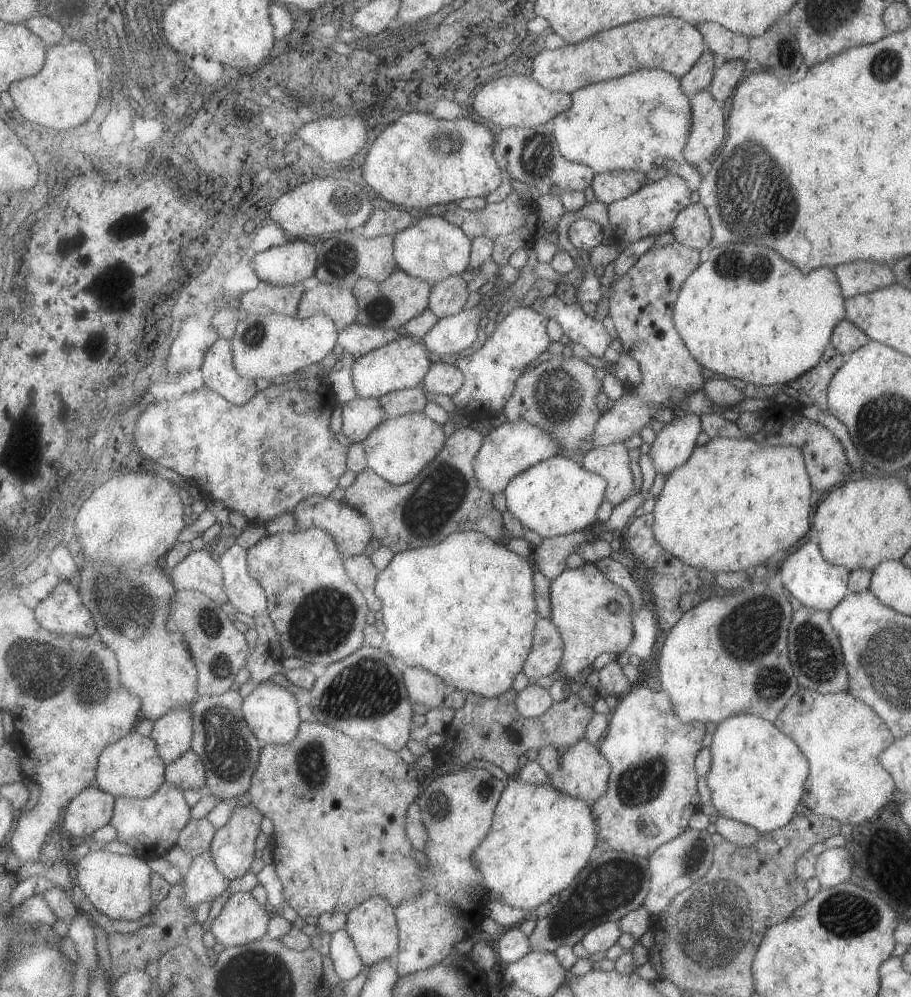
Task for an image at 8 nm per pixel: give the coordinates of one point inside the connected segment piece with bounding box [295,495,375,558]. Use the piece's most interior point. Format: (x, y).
(353, 530)

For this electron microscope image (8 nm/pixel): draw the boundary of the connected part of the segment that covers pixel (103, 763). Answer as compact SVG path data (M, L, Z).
M138 731L108 746L102 753L97 780L99 787L117 797L147 799L154 796L167 780L167 764L158 750L153 736L144 736Z

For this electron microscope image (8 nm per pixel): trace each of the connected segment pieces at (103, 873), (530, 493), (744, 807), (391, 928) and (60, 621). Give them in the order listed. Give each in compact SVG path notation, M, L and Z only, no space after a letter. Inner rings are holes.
M94 846L91 851L80 860L76 861L76 865L78 868L78 874L77 874L77 881L81 885L82 889L84 890L85 894L88 896L89 900L106 916L108 916L110 919L114 919L116 922L119 921L131 921L131 920L140 920L140 918L144 918L146 914L150 914L150 910L154 908L154 900L152 900L152 871L155 869L155 867L151 867L150 863L146 858L142 856L135 857L134 855L123 855L119 853L114 853L111 849L104 850L103 848Z
M560 454L519 474L506 489L505 496L508 510L545 540L592 530L606 490L608 482L602 475L587 471L582 463Z
M732 715L717 724L710 750L712 762L706 780L712 804L720 816L753 826L762 833L778 830L790 822L796 806L801 802L809 762L801 748L775 723L754 715Z
M372 897L349 913L347 929L356 941L368 969L386 959L397 960L401 949L401 930L397 908L384 897Z
M64 582L56 587L46 602L40 604L37 617L48 630L52 632L82 632L82 634L96 634L98 624L94 614L86 608L80 590Z

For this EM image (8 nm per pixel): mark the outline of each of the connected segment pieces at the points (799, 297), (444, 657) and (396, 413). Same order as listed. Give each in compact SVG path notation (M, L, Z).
M738 243L711 249L708 260L701 262L683 282L673 308L676 330L698 364L720 378L740 378L755 386L786 386L814 368L831 345L834 327L845 316L845 298L830 268L820 267L810 275L802 274L774 250Z
M478 531L455 532L436 546L410 549L398 553L395 555L392 564L386 570L383 570L377 584L378 594L385 602L383 612L387 631L384 634L384 640L390 642L390 652L400 660L402 665L426 667L429 671L439 674L450 689L460 689L467 693L472 691L491 699L508 693L510 689L514 688L516 678L522 672L525 672L526 663L533 653L535 638L537 637L537 624L541 620L541 611L537 599L537 572L534 565L528 560L528 557L521 556L510 550L507 544L496 542L496 540L490 538L490 535Z
M421 388L394 391L381 398L382 406L390 418L398 418L412 413L424 413L428 408L429 397Z

